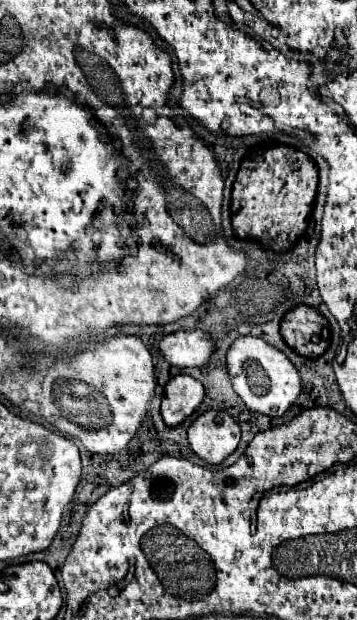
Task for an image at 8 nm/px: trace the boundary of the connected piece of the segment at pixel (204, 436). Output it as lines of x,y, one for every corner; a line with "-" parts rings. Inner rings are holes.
209,409
191,421
187,435
191,449
203,461
217,465
237,449
241,429
227,411

